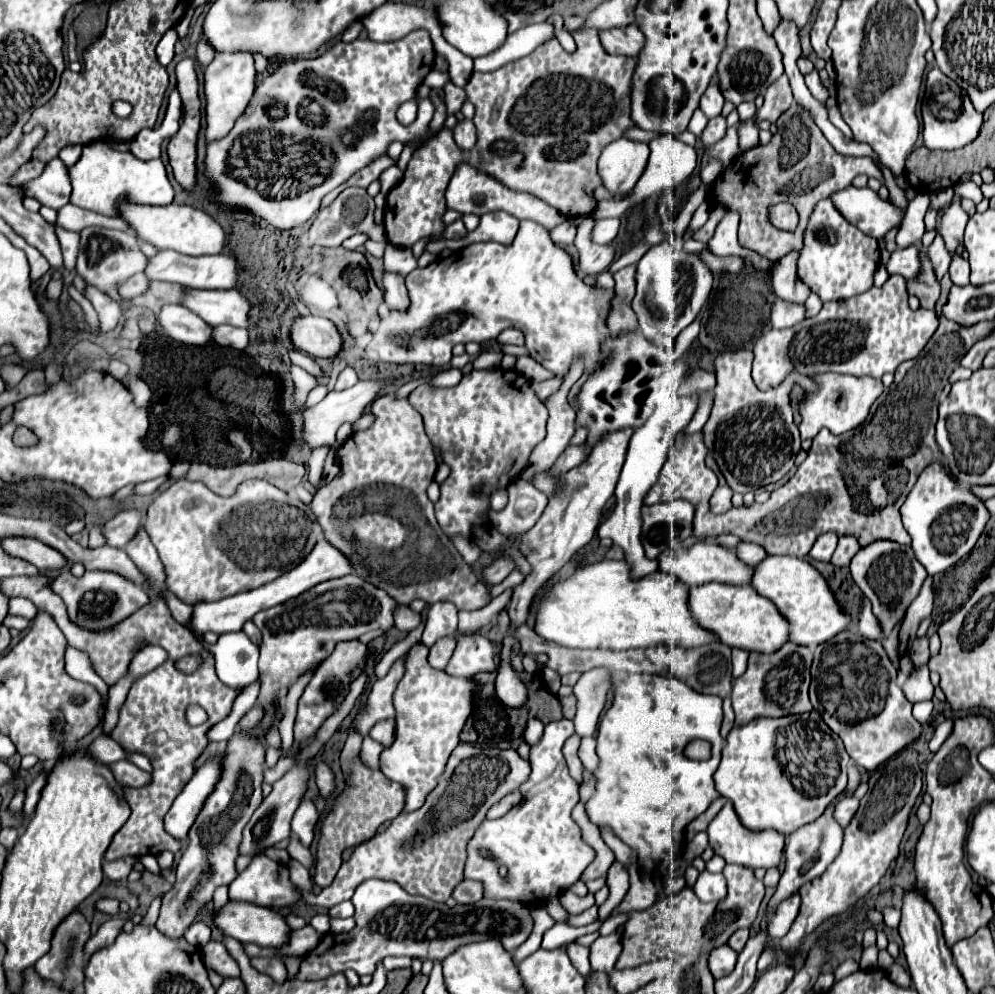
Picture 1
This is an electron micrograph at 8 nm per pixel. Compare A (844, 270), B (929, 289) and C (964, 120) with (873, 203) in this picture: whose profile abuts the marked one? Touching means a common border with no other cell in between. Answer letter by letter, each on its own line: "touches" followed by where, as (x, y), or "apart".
A: touches (851, 222)
B: apart
C: apart

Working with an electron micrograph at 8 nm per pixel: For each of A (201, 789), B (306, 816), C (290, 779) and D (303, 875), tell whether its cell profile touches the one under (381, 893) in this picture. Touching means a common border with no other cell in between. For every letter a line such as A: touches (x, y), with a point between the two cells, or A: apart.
A: apart
B: apart
C: apart
D: apart

